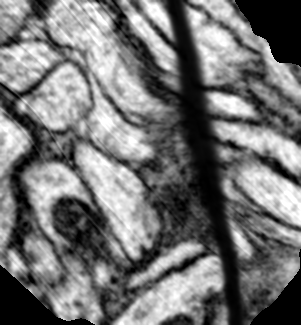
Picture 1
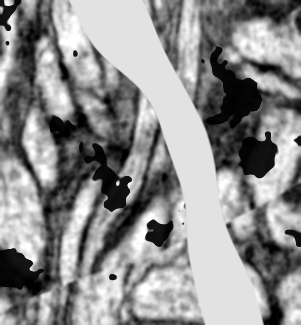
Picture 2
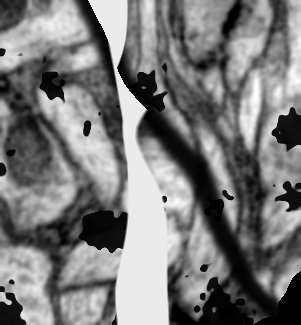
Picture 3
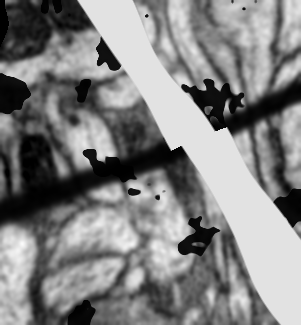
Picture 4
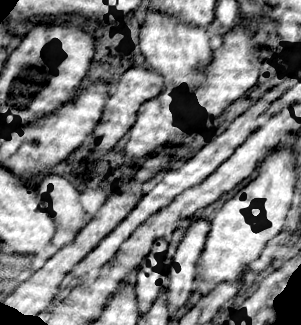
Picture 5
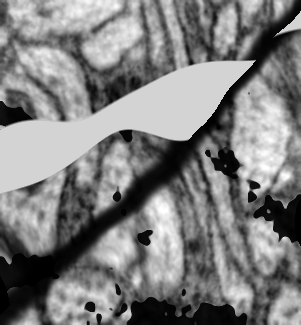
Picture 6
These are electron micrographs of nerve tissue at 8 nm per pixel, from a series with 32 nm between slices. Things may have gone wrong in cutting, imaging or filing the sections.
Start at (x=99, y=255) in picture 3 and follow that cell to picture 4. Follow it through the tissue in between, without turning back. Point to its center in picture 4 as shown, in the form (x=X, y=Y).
(x=108, y=230)

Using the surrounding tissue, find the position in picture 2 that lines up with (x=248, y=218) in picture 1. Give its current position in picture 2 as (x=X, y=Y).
(x=166, y=37)

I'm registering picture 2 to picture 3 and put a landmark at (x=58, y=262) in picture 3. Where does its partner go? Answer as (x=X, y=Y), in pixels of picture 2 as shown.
(x=266, y=287)

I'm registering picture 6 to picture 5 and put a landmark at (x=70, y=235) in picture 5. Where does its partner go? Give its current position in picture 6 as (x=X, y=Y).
(x=136, y=12)

